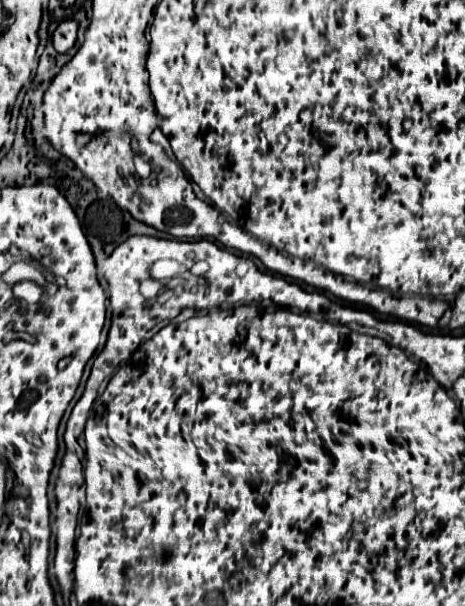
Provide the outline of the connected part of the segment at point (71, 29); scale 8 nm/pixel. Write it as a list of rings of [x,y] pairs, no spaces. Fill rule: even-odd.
[[[67,19],[67,21],[61,21],[59,27],[55,29],[53,33],[53,47],[59,51],[59,53],[67,53],[73,43],[75,43],[75,37],[77,37],[77,23]]]

